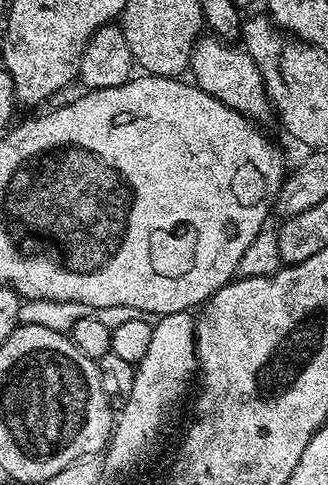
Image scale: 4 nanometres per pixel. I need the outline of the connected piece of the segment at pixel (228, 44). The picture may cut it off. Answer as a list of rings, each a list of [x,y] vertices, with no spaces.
[[[211,33],[201,34],[196,40],[196,48],[192,51],[190,75],[196,86],[210,93],[210,97],[222,101],[222,105],[230,105],[230,109],[242,113],[247,119],[261,121],[260,119],[273,114],[262,73],[258,73],[258,65],[250,57],[250,53],[235,42]]]

